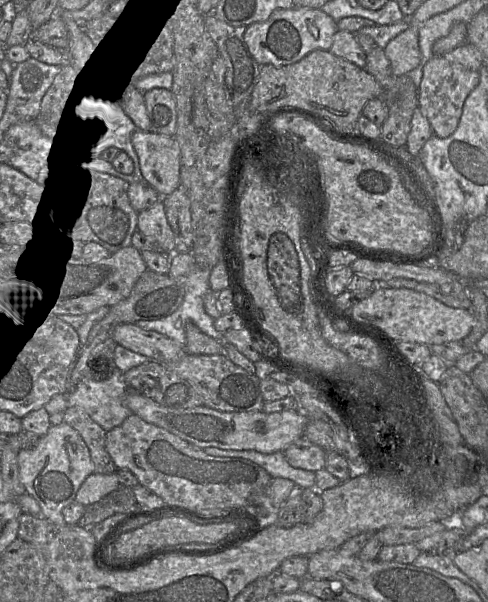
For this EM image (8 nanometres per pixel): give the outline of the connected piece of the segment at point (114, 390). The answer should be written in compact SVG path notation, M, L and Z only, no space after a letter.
M116 367L113 374L105 380L81 379L67 393L67 406L81 408L108 432L133 414L124 404L127 392L124 374Z

